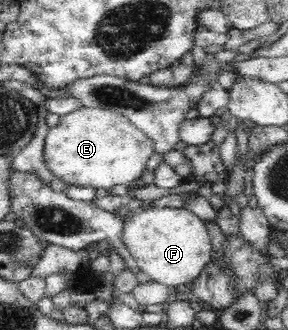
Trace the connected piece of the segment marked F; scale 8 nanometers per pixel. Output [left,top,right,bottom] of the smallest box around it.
[124,208,212,290]

